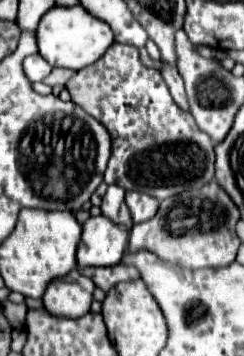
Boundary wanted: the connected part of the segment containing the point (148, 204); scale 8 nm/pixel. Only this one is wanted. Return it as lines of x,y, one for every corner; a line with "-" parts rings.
126,192
126,204
128,204
128,208
132,212
132,220
136,224
154,218
160,208
160,202
156,198
142,194
142,192

